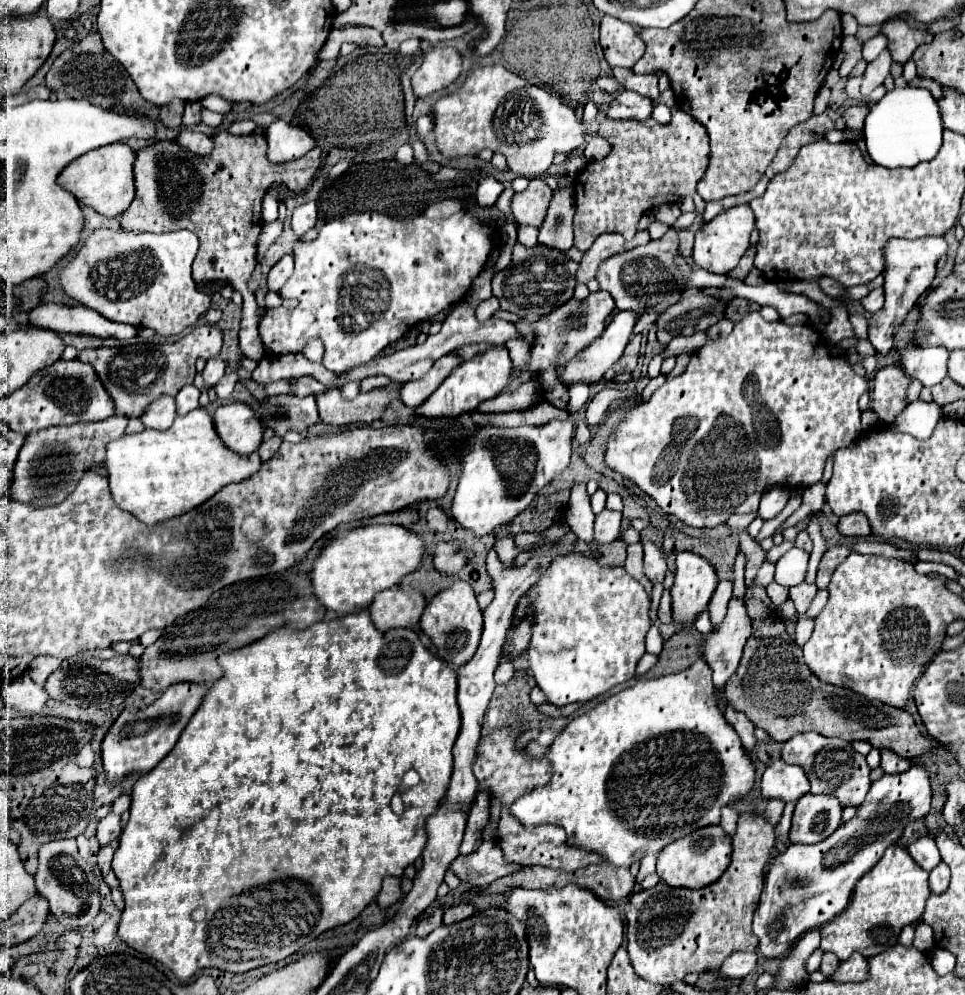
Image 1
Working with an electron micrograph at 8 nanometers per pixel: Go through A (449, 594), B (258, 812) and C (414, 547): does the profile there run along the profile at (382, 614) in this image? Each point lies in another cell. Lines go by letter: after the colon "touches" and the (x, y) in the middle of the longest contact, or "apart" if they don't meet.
A: touches (421, 613)
B: touches (381, 629)
C: touches (380, 592)

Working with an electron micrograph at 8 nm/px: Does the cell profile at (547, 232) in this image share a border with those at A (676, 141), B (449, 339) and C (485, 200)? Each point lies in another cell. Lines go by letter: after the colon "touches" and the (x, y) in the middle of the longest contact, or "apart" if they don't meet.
A: touches (574, 213)
B: apart
C: apart

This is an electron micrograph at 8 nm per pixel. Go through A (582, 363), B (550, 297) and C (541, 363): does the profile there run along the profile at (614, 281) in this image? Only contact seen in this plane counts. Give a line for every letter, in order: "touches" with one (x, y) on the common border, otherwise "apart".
A: touches (631, 310)
B: apart
C: touches (610, 295)

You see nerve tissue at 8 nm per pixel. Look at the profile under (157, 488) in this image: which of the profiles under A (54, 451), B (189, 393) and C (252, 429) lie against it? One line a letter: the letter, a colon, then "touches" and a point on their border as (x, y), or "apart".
A: touches (107, 443)
B: touches (188, 412)
C: touches (225, 445)

